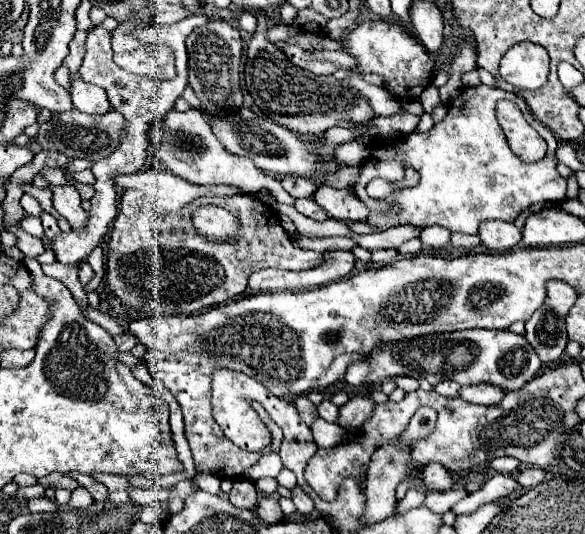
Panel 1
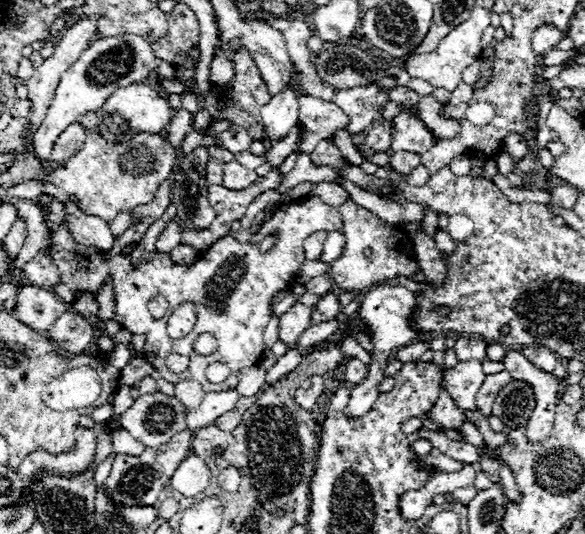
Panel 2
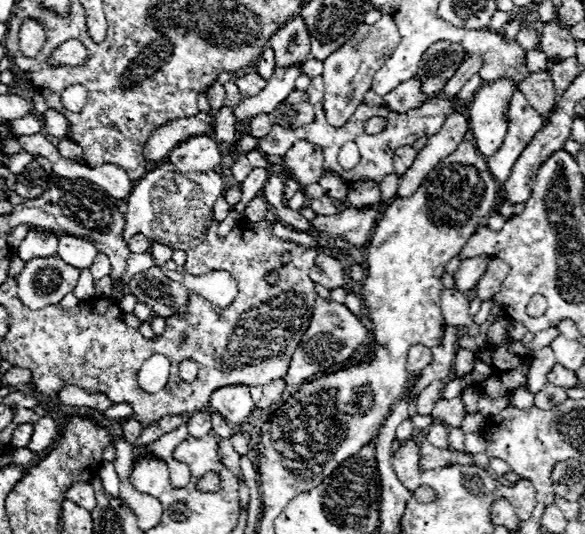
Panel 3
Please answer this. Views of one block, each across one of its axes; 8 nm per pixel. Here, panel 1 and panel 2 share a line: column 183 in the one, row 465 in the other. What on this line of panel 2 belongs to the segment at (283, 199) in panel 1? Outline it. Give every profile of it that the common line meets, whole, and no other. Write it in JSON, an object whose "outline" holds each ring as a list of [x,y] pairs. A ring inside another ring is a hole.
{"outline":[[[178,432],[172,436],[170,442],[160,444],[158,448],[146,448],[142,456],[128,456],[128,454],[118,454],[112,464],[112,472],[106,480],[106,494],[114,504],[122,506],[154,506],[158,500],[160,490],[164,490],[170,484],[172,472],[178,468],[180,460],[188,456],[192,444],[192,434],[190,432]]]}

